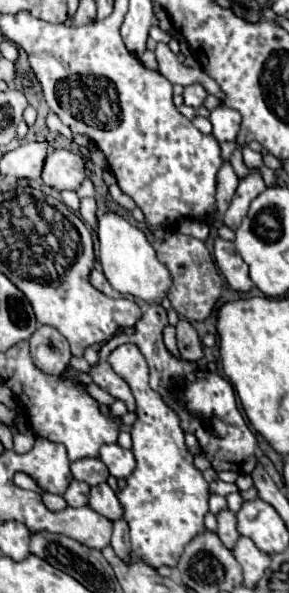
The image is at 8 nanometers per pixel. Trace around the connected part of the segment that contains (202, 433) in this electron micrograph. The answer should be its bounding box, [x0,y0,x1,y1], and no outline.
[90,297,256,473]

